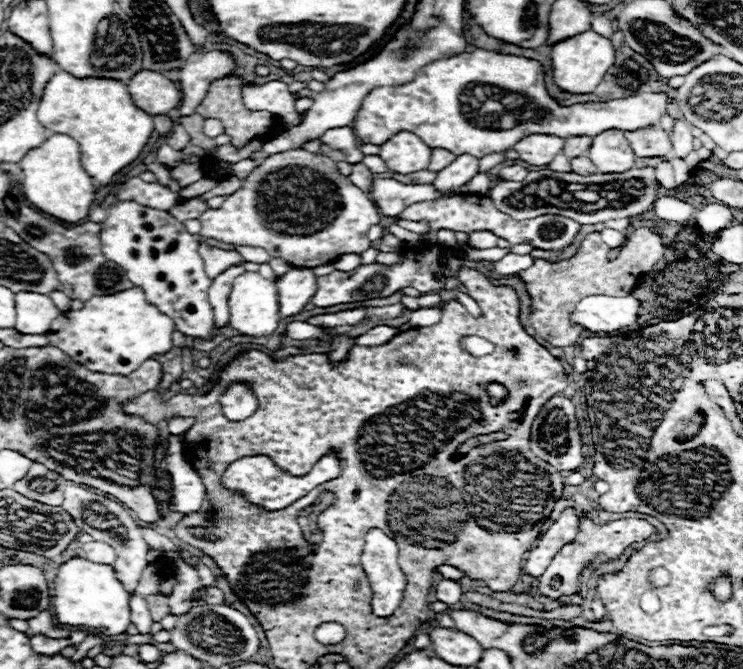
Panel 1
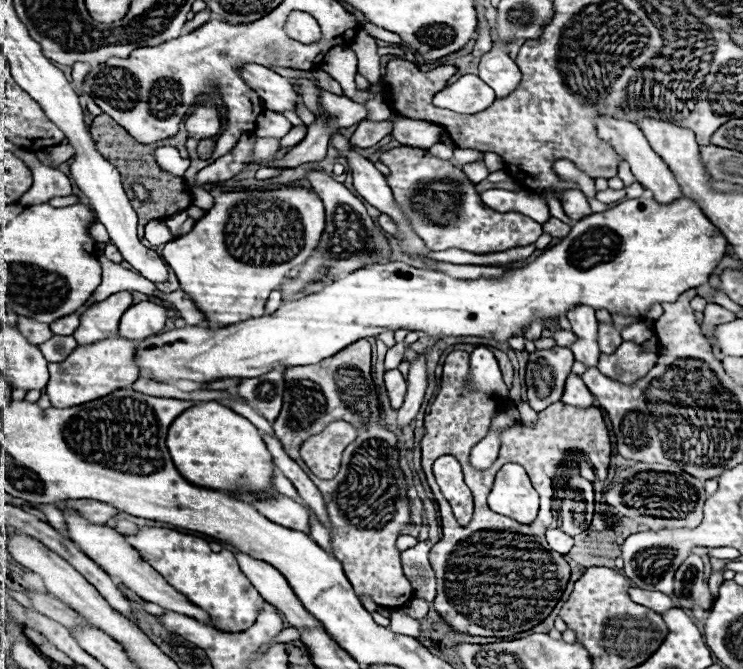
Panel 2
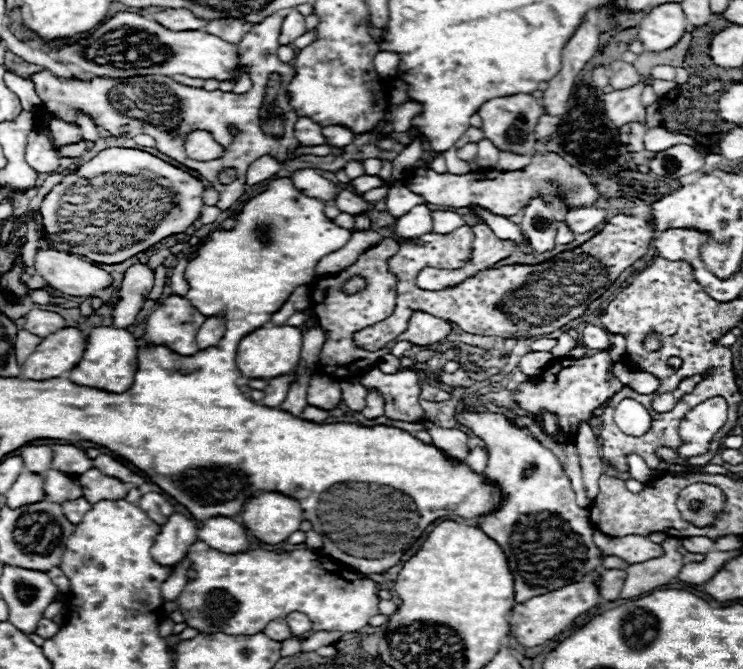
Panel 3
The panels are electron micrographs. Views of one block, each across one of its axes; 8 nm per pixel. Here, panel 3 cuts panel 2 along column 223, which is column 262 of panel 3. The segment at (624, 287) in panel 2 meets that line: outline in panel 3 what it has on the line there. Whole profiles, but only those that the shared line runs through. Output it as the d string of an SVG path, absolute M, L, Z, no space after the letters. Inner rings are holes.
M262 326L244 336L238 344L236 366L246 378L276 378L288 374L300 360L302 332L296 326Z

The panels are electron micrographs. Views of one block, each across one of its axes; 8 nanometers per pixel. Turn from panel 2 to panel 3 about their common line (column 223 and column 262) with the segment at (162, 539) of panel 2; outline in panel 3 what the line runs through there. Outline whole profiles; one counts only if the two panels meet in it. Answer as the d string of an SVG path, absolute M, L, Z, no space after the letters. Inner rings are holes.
M202 540L194 542L186 556L182 558L182 566L192 566L196 570L196 580L188 580L182 594L178 596L180 610L186 616L186 624L204 634L236 634L250 636L262 632L264 626L274 618L286 618L290 612L302 612L310 616L312 630L338 630L338 632L358 632L368 626L368 620L378 614L380 604L380 584L370 580L362 572L354 572L328 556L322 556L310 548L292 550L284 554L266 552L266 550L248 550L240 554L224 554Z

